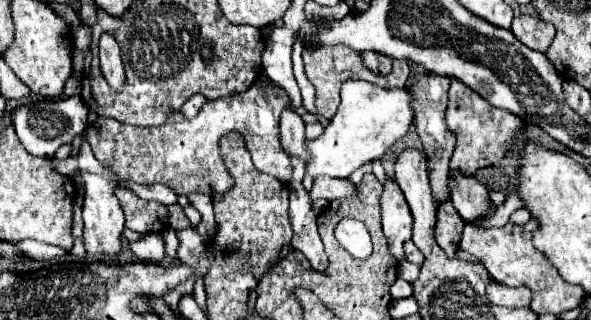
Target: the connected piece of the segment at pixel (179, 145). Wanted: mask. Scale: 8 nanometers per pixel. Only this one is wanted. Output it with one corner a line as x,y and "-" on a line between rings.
265,74
241,94
227,98
217,98
205,102
199,114
193,120
183,118
181,112
169,114
165,124
157,128
135,128
113,118
97,118
85,132
87,142
93,148
93,154
99,162
105,162
115,174
137,184
165,184
177,194
203,192
219,194
233,186
233,178
223,164
219,150
219,140
235,130
245,136
245,148
249,150
255,168
265,174
289,182
291,178
291,160
281,150
279,144
279,116
285,106
289,106
289,96
275,82
265,82

